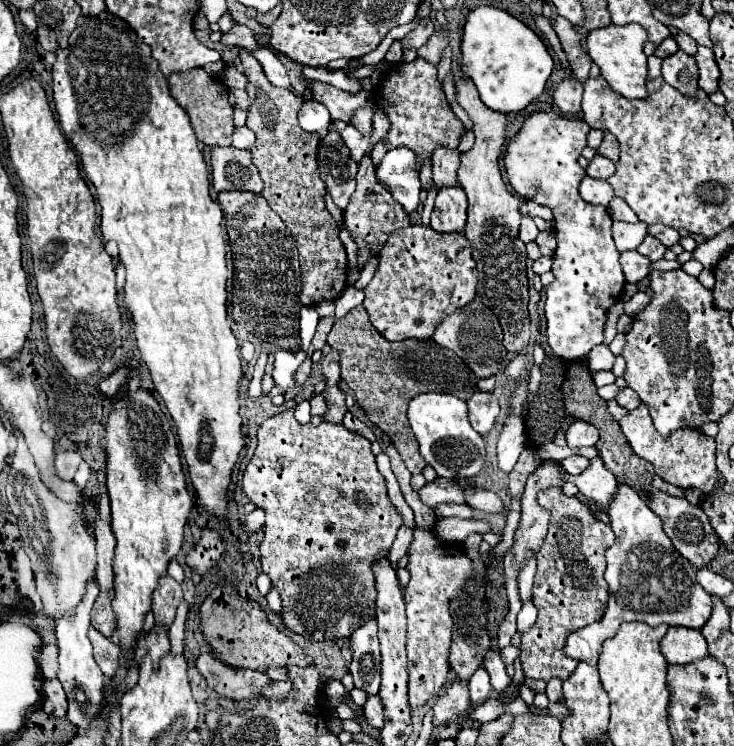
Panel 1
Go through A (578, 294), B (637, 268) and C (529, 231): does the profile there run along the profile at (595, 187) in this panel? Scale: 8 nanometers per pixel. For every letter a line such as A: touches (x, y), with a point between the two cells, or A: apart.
A: touches (584, 199)
B: apart
C: apart

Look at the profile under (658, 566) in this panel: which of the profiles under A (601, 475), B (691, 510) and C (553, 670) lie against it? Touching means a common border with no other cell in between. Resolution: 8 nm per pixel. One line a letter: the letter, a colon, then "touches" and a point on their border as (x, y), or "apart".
A: touches (612, 498)
B: touches (667, 534)
C: touches (606, 603)

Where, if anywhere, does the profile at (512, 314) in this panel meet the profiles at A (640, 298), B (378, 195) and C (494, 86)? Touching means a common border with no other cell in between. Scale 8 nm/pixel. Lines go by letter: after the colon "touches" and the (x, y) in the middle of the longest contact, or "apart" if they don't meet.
A: apart
B: apart
C: touches (481, 99)

